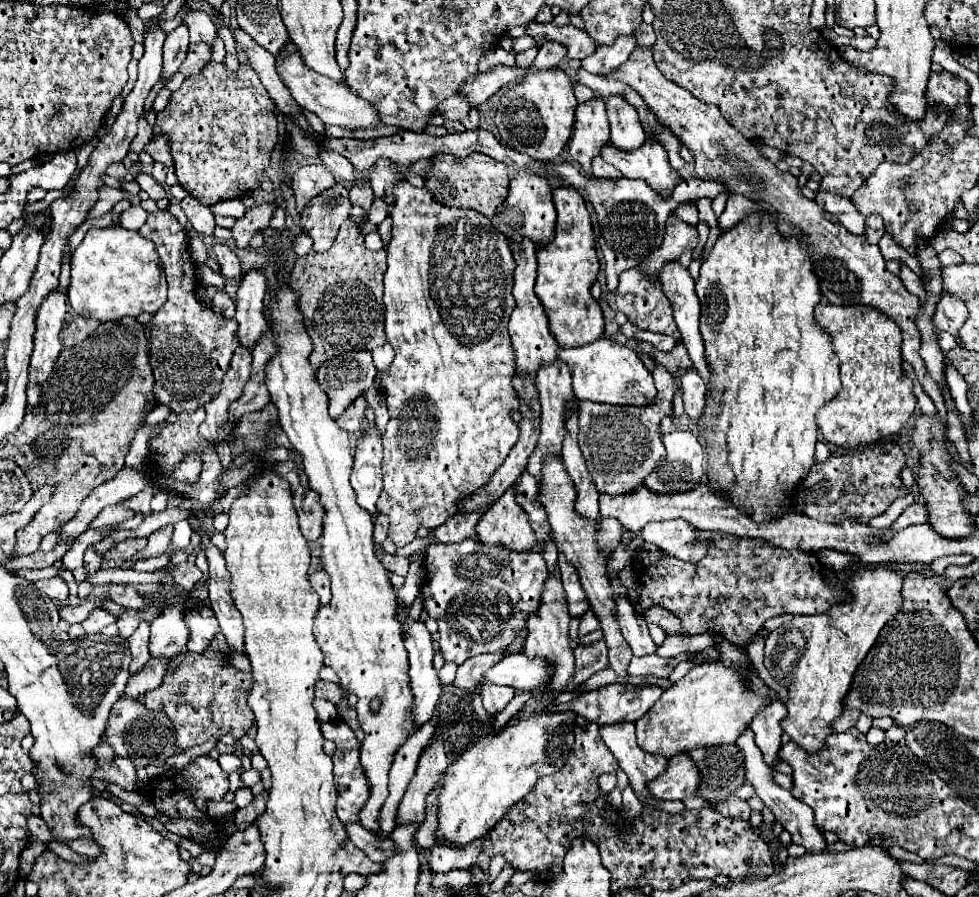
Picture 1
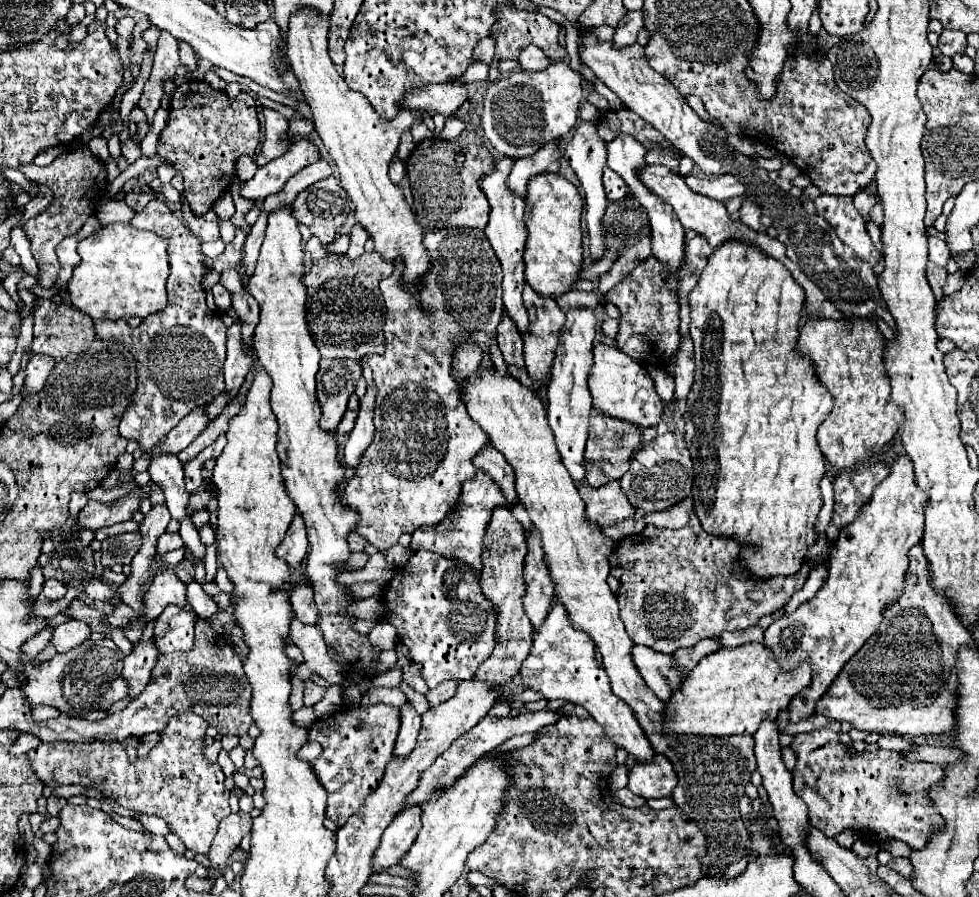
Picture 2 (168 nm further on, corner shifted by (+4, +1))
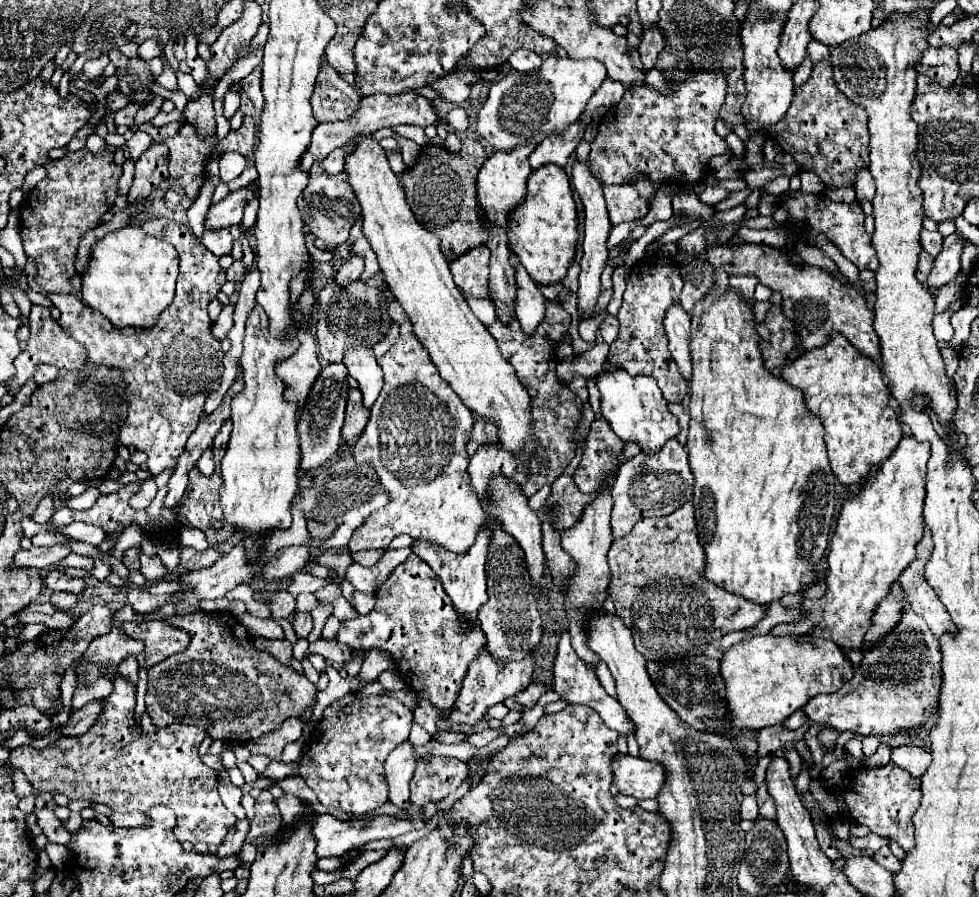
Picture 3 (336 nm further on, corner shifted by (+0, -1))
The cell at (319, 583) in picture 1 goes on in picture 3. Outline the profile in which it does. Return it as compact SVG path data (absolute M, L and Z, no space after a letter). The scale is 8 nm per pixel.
M296 613L294 615L294 631L300 639L306 639L308 633L312 631L312 617L308 613Z

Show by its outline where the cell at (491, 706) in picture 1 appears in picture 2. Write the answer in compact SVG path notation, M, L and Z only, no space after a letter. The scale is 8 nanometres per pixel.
M496 507L492 511L492 519L486 527L484 535L484 551L482 551L482 591L498 609L498 629L496 629L496 647L492 655L478 667L474 679L492 683L492 685L508 685L520 671L522 661L528 657L532 649L534 629L524 613L522 597L526 595L524 583L524 557L526 557L526 531L512 515L510 507Z

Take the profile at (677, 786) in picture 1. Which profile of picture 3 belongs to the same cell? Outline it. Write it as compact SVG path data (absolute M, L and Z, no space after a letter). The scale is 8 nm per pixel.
M618 753L610 767L618 791L636 799L656 799L666 779L662 765L644 761L642 757Z

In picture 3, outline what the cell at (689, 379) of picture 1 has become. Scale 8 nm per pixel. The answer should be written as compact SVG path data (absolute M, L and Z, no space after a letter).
M674 303L666 311L664 329L668 335L668 349L676 359L684 379L692 377L692 357L690 357L690 315L680 303Z

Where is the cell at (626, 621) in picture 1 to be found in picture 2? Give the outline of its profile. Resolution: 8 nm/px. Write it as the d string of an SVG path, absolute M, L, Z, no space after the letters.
M634 645L632 647L632 661L638 667L640 675L644 677L646 685L662 699L666 701L686 675L686 671L678 671L672 665L672 655L662 655L650 647Z

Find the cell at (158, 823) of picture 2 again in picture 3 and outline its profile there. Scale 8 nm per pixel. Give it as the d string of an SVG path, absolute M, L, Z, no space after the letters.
M110 813L108 819L116 827L140 827L148 821L144 813Z

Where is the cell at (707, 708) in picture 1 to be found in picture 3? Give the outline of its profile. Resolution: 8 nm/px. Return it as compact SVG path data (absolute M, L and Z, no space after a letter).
M756 635L752 639L744 639L738 645L726 649L720 665L722 679L726 681L726 699L728 711L732 715L734 725L762 729L768 725L784 723L796 709L802 709L806 701L820 693L836 693L842 683L850 681L854 675L850 659L842 649L830 639L814 639L814 637L774 637L774 635Z

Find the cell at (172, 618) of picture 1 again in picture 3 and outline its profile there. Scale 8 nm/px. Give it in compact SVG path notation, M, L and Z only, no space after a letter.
M116 675L114 691L88 733L72 739L62 737L44 749L32 745L16 747L8 761L26 775L38 793L62 793L68 799L88 799L124 813L166 805L178 815L174 835L180 843L204 841L208 845L220 845L228 829L236 823L236 815L224 807L218 795L218 773L204 765L198 755L206 731L198 725L174 723L154 735L144 733L136 725L134 707L136 687L122 675Z

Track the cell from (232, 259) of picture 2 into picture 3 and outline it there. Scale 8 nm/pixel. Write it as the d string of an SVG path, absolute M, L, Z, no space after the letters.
M236 261L236 263L232 265L232 269L226 271L226 279L232 281L232 283L240 283L240 281L244 279L244 275L246 275L246 269L244 269L242 261Z

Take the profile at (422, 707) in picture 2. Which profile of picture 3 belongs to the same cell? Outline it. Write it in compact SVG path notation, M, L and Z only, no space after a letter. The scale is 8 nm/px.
M413 723L409 735L409 741L414 746L423 746L431 741L432 736L429 735L422 727L420 727L417 723Z

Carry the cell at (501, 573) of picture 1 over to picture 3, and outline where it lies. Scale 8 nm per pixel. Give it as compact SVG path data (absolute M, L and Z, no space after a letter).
M410 555L390 573L376 591L376 605L366 617L342 621L336 639L352 649L384 649L390 653L400 675L416 691L418 699L428 699L438 709L450 709L454 705L468 663L486 645L480 627L472 631L462 627L440 577L418 555Z

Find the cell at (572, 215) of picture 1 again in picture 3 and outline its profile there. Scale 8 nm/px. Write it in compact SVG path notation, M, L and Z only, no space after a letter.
M542 165L542 169L532 171L526 187L528 195L508 217L508 247L536 283L550 285L566 275L574 259L578 241L576 203L568 175L558 165Z

